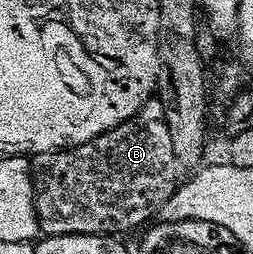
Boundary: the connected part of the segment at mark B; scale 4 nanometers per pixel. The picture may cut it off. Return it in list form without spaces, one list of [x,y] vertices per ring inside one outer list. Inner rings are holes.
[[[159,99],[147,101],[136,116],[90,143],[31,158],[30,168],[36,192],[36,214],[40,216],[40,231],[45,238],[76,235],[110,237],[132,233],[135,229],[143,230],[160,209],[166,207],[170,195],[174,195],[178,188],[178,162],[168,119]]]

